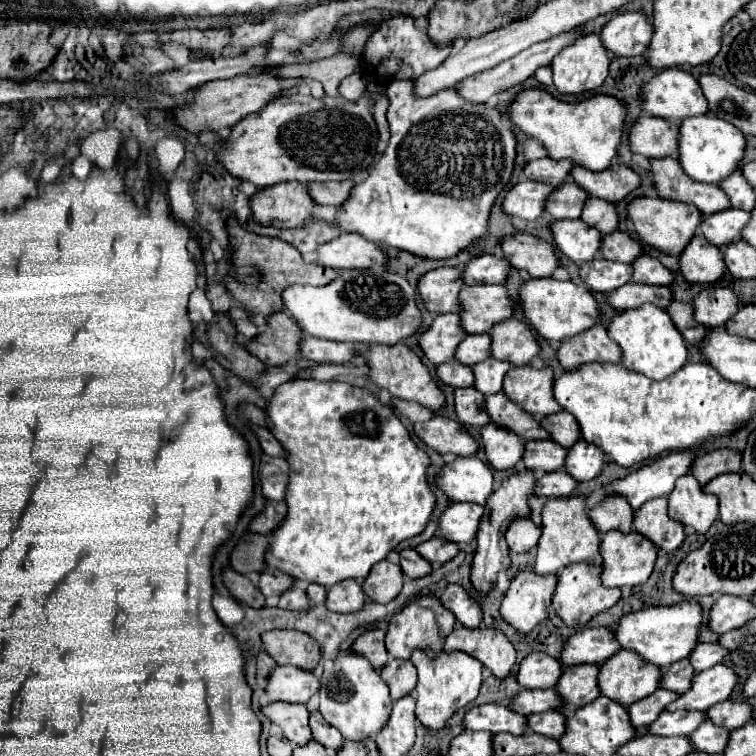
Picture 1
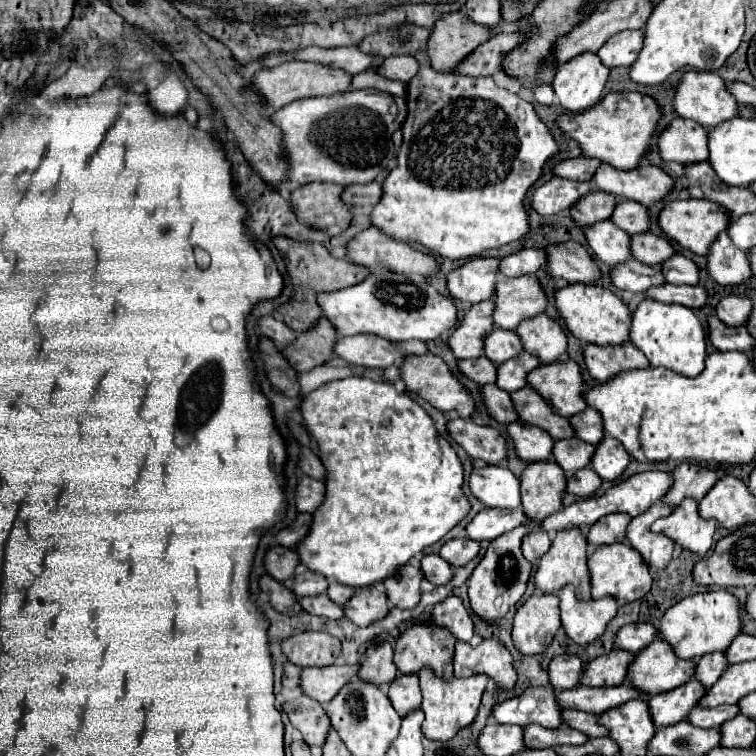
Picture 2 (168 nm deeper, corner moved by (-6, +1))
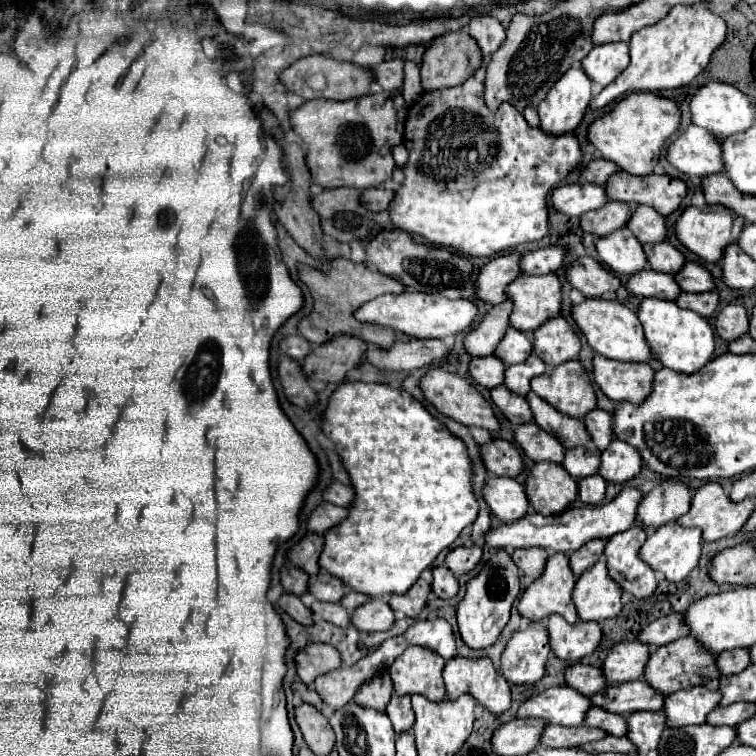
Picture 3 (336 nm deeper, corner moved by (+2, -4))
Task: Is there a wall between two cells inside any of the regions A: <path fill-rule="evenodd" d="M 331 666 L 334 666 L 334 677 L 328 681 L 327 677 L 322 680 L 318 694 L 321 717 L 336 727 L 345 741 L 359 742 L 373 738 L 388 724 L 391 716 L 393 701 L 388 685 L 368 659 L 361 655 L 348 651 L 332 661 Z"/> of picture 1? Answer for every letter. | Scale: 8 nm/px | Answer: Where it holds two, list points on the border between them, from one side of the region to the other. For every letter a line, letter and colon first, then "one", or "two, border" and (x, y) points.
A: one

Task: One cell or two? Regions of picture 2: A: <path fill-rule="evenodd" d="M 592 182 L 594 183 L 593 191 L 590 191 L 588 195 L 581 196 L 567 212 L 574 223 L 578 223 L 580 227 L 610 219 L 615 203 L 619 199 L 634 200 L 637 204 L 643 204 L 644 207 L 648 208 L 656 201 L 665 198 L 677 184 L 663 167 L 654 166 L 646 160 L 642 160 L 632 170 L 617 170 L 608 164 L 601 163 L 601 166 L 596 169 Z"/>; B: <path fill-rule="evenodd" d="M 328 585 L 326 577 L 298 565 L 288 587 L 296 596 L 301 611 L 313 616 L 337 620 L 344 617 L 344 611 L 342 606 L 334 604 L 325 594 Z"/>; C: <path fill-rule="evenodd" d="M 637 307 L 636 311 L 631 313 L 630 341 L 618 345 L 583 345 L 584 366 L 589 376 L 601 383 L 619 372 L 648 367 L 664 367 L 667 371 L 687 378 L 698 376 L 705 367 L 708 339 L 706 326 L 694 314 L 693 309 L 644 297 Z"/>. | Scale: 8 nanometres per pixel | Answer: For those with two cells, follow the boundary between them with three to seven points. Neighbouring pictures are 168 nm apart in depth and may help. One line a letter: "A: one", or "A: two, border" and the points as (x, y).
A: two, border (594, 188), (596, 187), (611, 193), (618, 199)
B: two, border (324, 593), (302, 596), (297, 599)
C: two, border (630, 341), (640, 350), (650, 366)

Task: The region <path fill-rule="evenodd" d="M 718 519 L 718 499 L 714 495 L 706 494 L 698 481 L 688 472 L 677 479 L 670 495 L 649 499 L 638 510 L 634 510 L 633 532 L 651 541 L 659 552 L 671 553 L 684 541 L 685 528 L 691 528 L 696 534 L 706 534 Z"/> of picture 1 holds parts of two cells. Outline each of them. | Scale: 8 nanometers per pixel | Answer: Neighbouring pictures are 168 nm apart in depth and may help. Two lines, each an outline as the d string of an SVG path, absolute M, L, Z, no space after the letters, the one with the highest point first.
M690 472L677 479L667 500L670 519L684 528L691 528L696 534L706 534L719 519L718 499L706 494Z
M667 497L649 499L634 510L633 532L651 541L659 552L671 553L685 538L685 528L668 515Z

